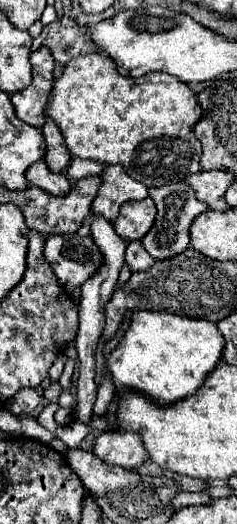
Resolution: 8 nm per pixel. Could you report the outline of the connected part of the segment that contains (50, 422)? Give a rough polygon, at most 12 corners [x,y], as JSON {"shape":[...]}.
{"shape":[[50,403],[36,420],[47,430],[55,432],[58,425],[54,414],[59,406]]}

